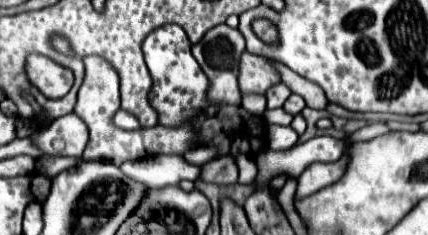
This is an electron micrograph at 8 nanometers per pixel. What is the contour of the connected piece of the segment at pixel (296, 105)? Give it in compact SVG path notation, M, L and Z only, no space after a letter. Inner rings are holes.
M291 94L291 96L287 98L287 102L285 102L283 108L295 116L295 114L299 114L299 112L305 108L305 100L303 100L301 96L297 96L297 94Z

